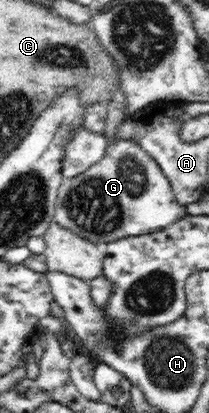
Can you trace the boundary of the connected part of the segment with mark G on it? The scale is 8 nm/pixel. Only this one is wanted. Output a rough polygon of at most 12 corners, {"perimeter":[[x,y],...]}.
{"perimeter":[[126,139],[58,189],[54,222],[103,247],[187,215]]}

